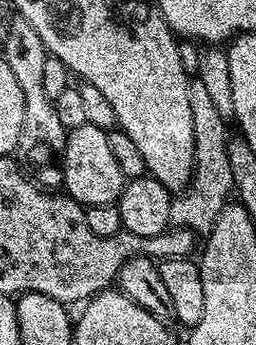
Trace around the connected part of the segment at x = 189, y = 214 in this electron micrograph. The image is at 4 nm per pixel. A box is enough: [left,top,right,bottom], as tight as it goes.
[169,78,234,236]

